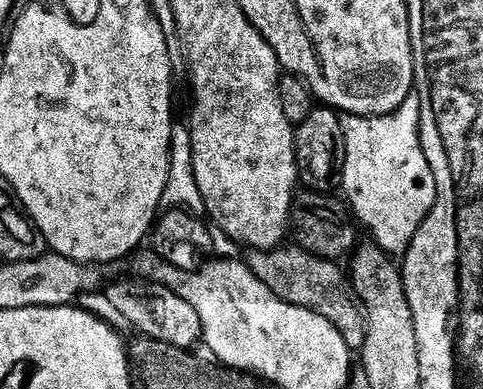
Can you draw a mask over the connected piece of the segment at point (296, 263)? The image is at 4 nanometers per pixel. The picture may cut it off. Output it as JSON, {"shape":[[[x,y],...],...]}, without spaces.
{"shape":[[[285,244],[276,250],[249,250],[247,256],[249,270],[263,280],[263,284],[267,284],[267,288],[271,288],[279,300],[307,308],[323,316],[323,320],[331,320],[331,324],[339,328],[343,340],[347,340],[350,350],[360,352],[365,349],[363,307],[353,293],[346,271],[344,274],[336,261],[315,256],[296,244]]]}

